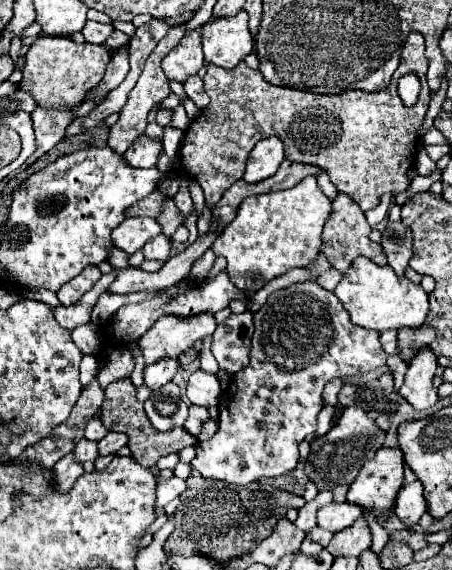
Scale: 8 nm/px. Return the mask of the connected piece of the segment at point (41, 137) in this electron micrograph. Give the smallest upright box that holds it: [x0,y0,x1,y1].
[26,108,76,164]

